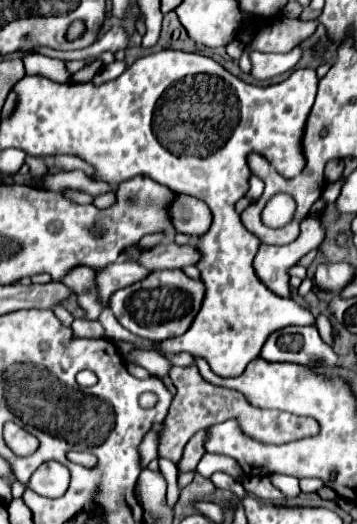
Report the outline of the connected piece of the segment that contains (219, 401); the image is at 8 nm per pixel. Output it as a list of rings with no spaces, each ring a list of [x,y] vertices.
[[[172,367],[170,371],[170,379],[174,383],[174,387],[178,389],[178,393],[172,399],[168,417],[164,419],[164,431],[160,433],[160,457],[168,457],[174,463],[180,461],[184,445],[198,433],[204,431],[216,423],[228,421],[228,419],[236,419],[240,429],[256,439],[256,441],[264,441],[264,443],[272,443],[272,445],[280,445],[280,443],[288,443],[288,441],[298,441],[304,437],[312,437],[316,431],[320,431],[320,425],[316,419],[310,417],[298,417],[292,413],[284,413],[284,411],[266,411],[266,409],[256,409],[252,407],[242,393],[226,389],[226,387],[216,387],[208,381],[204,381],[198,373],[196,367]]]

